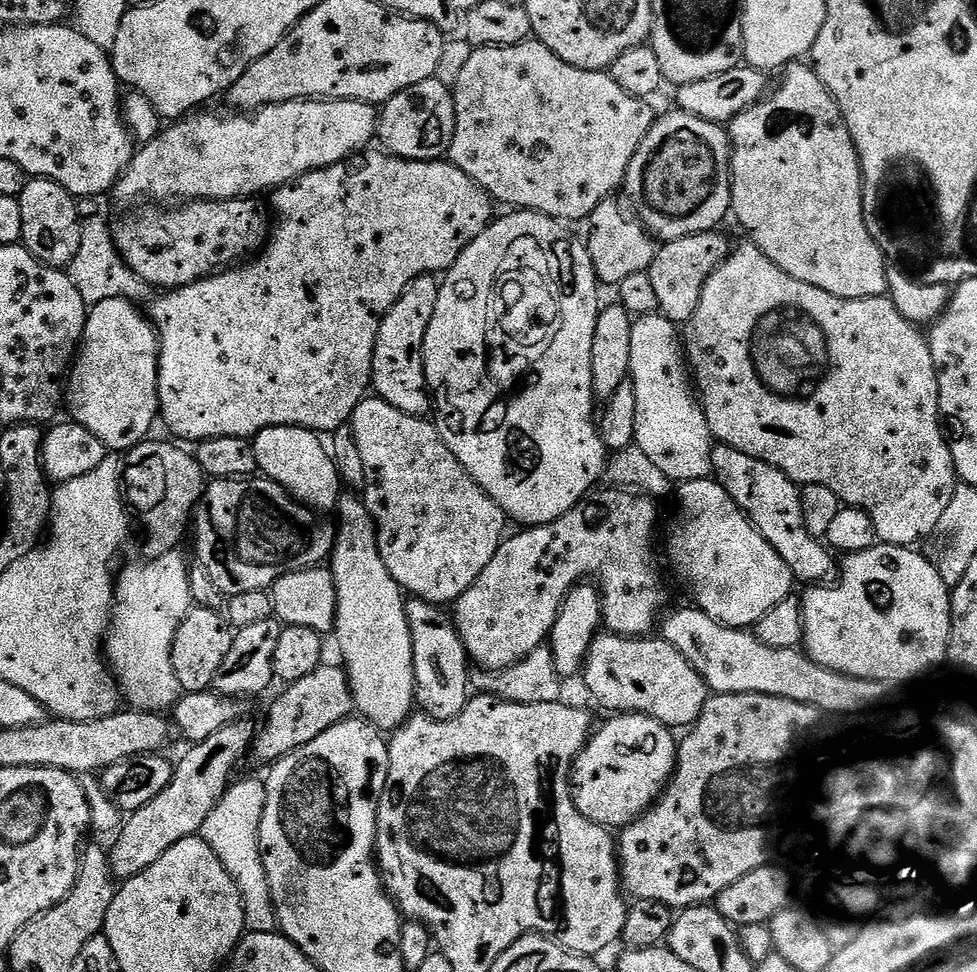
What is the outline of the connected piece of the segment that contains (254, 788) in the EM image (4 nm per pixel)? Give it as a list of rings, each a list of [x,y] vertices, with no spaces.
[[[237,779],[226,790],[226,794],[210,810],[210,818],[199,830],[199,837],[218,854],[222,866],[226,866],[226,874],[234,878],[238,890],[242,894],[244,907],[244,926],[248,932],[277,931],[276,907],[272,905],[270,886],[266,878],[266,870],[260,853],[260,827],[262,814],[266,810],[267,783],[260,780]]]

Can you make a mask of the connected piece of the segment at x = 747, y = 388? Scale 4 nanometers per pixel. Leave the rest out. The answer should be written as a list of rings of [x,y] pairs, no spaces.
[[[743,243],[737,248],[735,245],[727,258],[716,267],[714,274],[710,274],[704,284],[702,298],[698,298],[698,310],[694,310],[694,314],[682,328],[686,359],[694,369],[694,384],[704,405],[713,437],[721,444],[730,444],[762,462],[774,465],[797,486],[826,486],[826,490],[834,490],[834,494],[845,505],[864,508],[872,515],[877,541],[916,546],[919,545],[919,540],[924,540],[927,536],[929,539],[935,533],[938,522],[942,522],[946,506],[950,506],[958,477],[952,461],[950,440],[942,427],[936,363],[930,354],[925,333],[917,325],[911,324],[888,296],[853,300],[834,298],[834,294],[826,294],[826,290],[818,290],[818,286],[790,278],[790,274],[774,266],[774,262],[770,262],[770,258],[766,258],[766,254],[762,254],[762,250],[758,250],[755,244]]]

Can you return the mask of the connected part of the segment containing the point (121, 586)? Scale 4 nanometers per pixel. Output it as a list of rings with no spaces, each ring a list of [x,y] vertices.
[[[173,550],[143,561],[145,564],[128,564],[119,569],[114,580],[114,607],[112,623],[106,637],[106,660],[118,683],[123,699],[133,709],[142,712],[159,712],[171,709],[182,695],[178,674],[174,674],[172,647],[178,626],[186,619],[194,605],[190,594],[190,563],[180,550]]]

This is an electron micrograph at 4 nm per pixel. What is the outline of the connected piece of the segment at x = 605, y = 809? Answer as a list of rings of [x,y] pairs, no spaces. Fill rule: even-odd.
[[[640,712],[612,714],[588,737],[572,767],[572,797],[590,822],[623,830],[659,800],[676,773],[678,740],[673,729]]]

